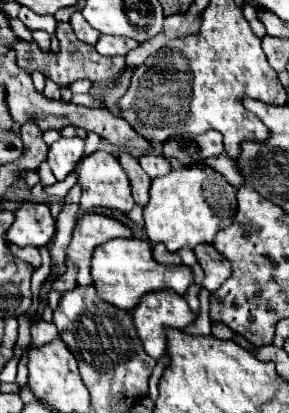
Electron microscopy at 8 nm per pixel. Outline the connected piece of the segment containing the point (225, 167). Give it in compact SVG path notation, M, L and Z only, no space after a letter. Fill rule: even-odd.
M219 155L219 157L211 157L211 161L207 163L211 167L215 167L219 173L223 173L227 177L227 181L231 181L237 189L243 185L241 183L241 177L239 177L239 171L235 169L235 163L233 159L229 159L227 155Z

